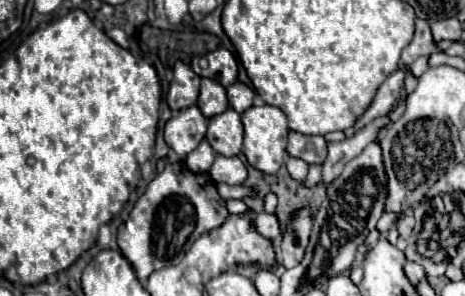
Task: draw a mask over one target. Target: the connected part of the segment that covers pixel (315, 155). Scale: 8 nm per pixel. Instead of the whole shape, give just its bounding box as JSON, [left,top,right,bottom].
[288,133,326,163]

